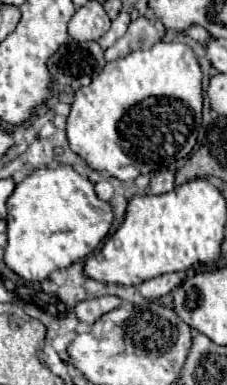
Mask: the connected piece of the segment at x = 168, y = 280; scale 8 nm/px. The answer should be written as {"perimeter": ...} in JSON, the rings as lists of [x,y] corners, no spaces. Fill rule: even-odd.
{"perimeter":[[[171,272],[171,274],[163,274],[151,280],[145,280],[139,286],[139,292],[143,298],[147,300],[157,300],[161,296],[167,296],[173,288],[177,288],[181,282],[185,280],[185,272]]]}

